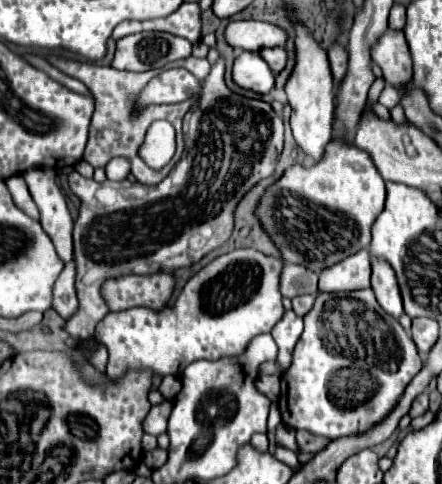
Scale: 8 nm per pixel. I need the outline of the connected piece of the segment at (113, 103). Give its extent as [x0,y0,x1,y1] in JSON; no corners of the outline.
[44,56,188,186]

